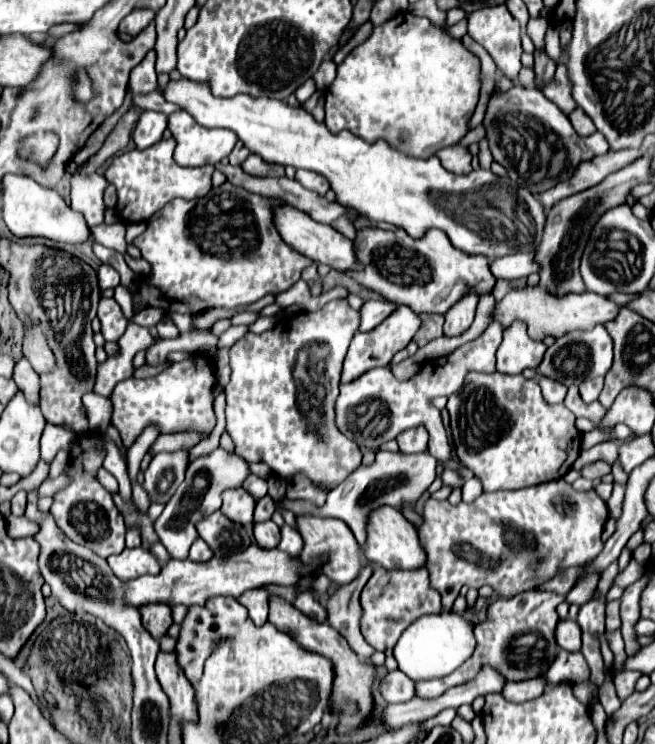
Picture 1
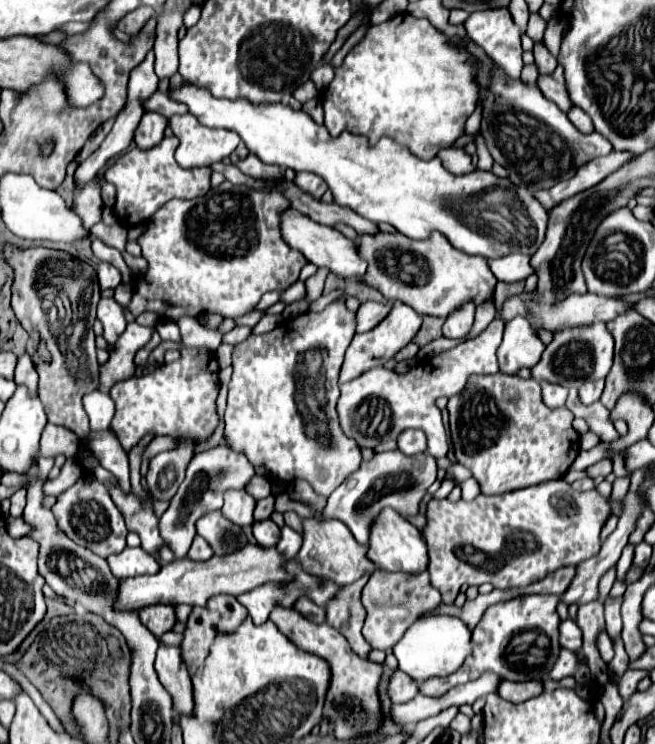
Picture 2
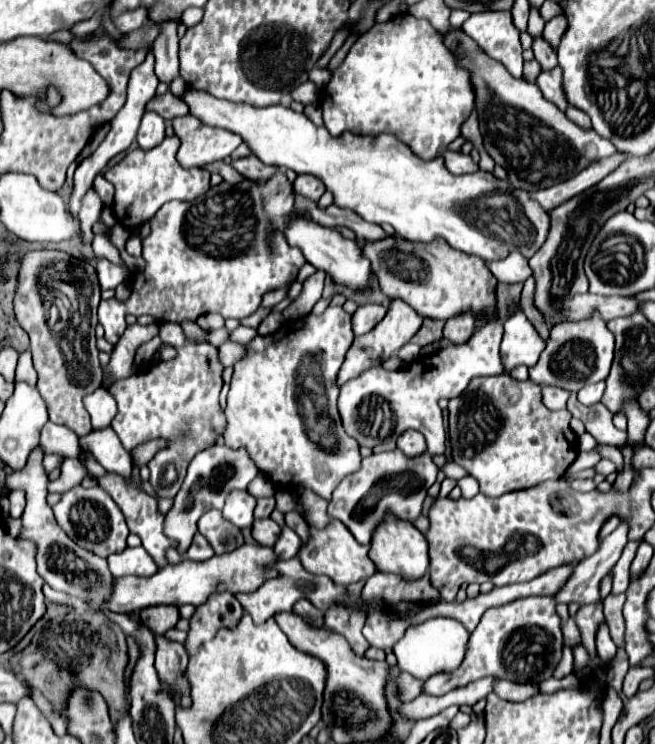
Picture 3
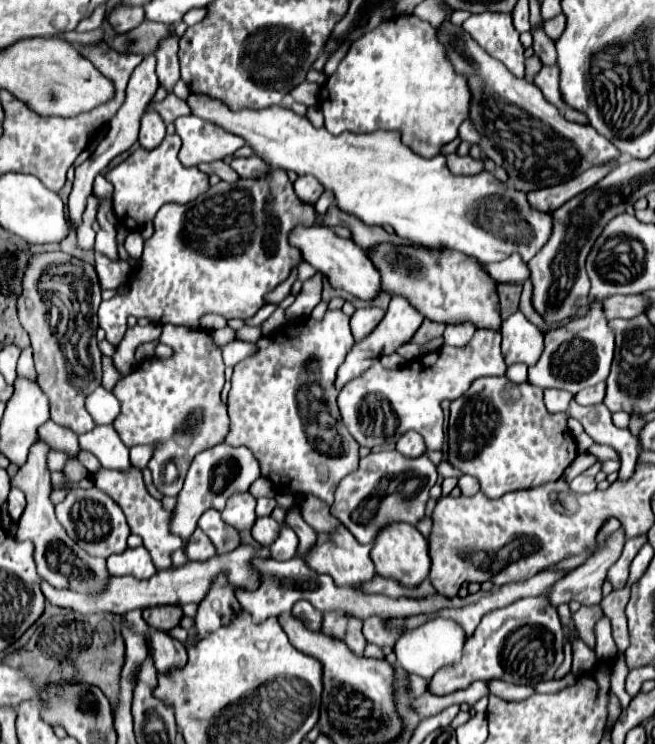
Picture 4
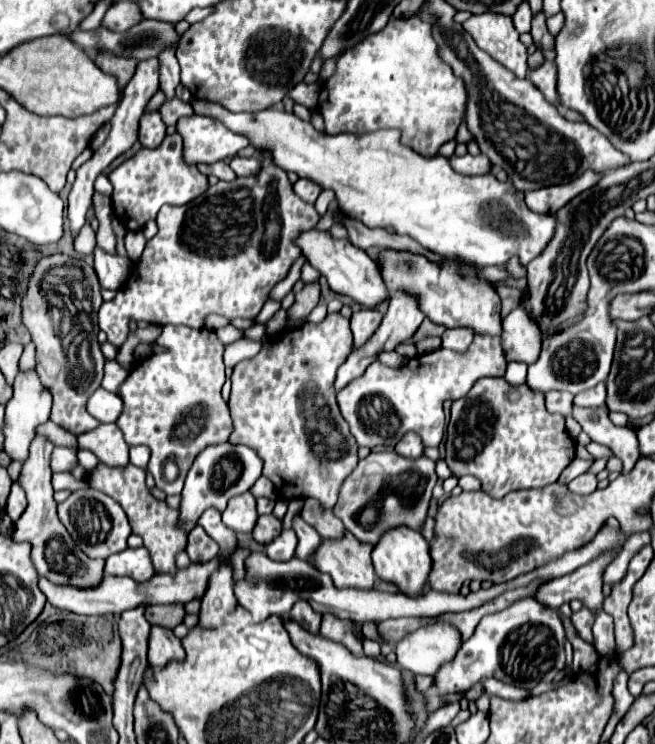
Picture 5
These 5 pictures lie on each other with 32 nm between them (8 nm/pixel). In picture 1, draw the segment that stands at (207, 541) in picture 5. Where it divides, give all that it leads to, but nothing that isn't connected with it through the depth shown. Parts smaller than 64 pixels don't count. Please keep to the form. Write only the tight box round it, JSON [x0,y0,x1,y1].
[188,538,212,562]

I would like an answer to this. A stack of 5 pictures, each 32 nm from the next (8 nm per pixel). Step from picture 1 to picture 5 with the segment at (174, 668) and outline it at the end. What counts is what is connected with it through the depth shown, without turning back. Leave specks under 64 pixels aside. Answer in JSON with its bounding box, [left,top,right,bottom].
[148,628,184,668]

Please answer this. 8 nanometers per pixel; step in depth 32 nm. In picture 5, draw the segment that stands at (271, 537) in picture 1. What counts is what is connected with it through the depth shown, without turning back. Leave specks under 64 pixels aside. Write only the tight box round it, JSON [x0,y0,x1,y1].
[252,514,282,544]

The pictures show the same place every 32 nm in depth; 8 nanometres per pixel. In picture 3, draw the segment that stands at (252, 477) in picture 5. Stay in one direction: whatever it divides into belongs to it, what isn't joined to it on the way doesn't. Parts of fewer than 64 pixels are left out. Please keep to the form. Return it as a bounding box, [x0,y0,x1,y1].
[164,444,258,556]

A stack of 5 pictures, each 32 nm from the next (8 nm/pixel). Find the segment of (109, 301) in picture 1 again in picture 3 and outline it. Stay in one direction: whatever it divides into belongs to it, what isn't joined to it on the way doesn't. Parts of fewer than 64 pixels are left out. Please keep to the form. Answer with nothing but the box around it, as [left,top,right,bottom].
[98,172,306,344]

